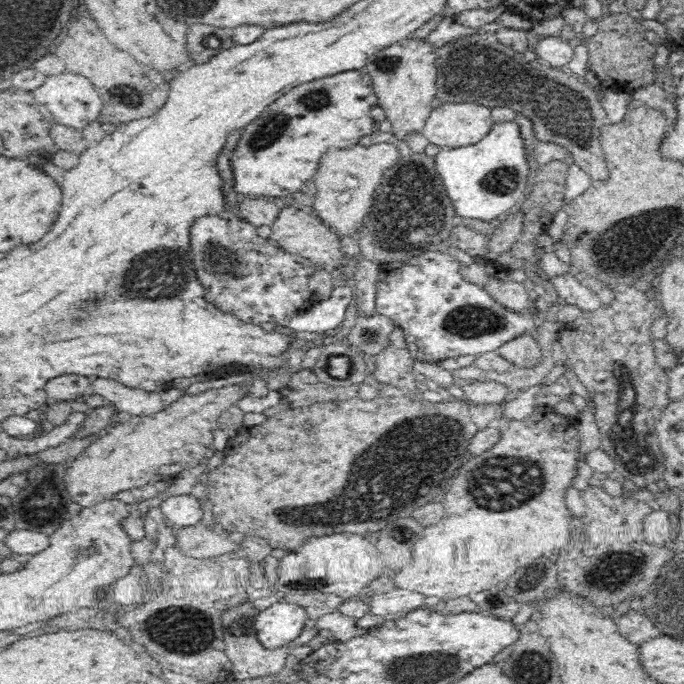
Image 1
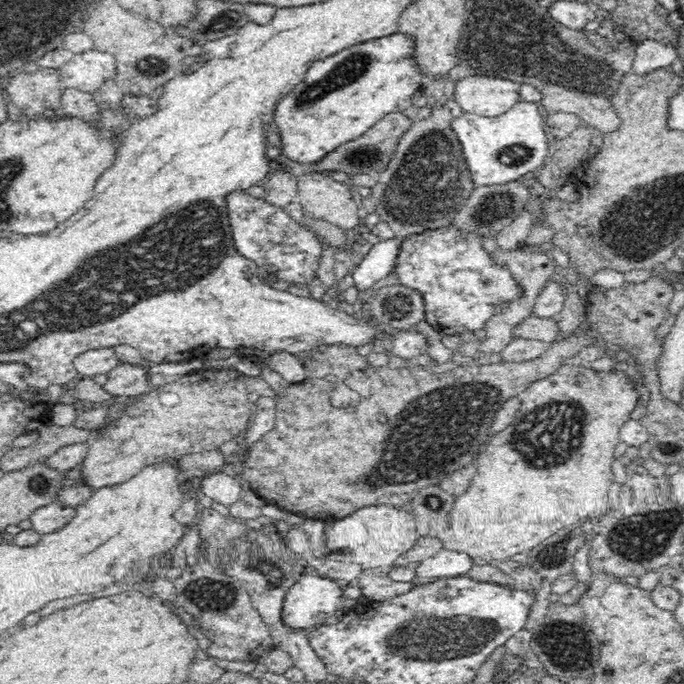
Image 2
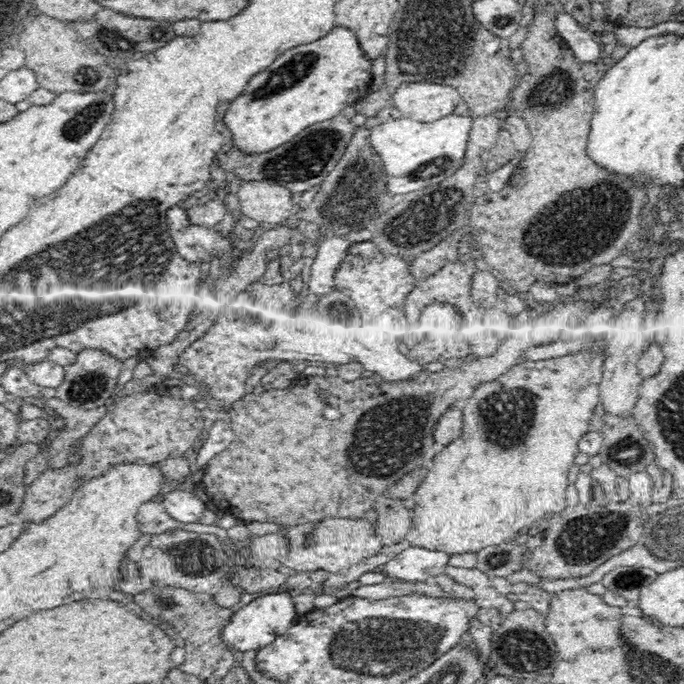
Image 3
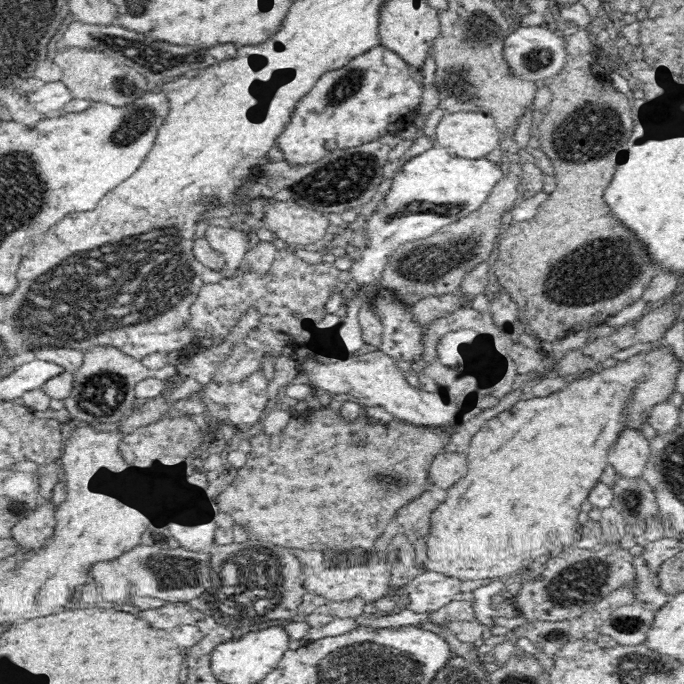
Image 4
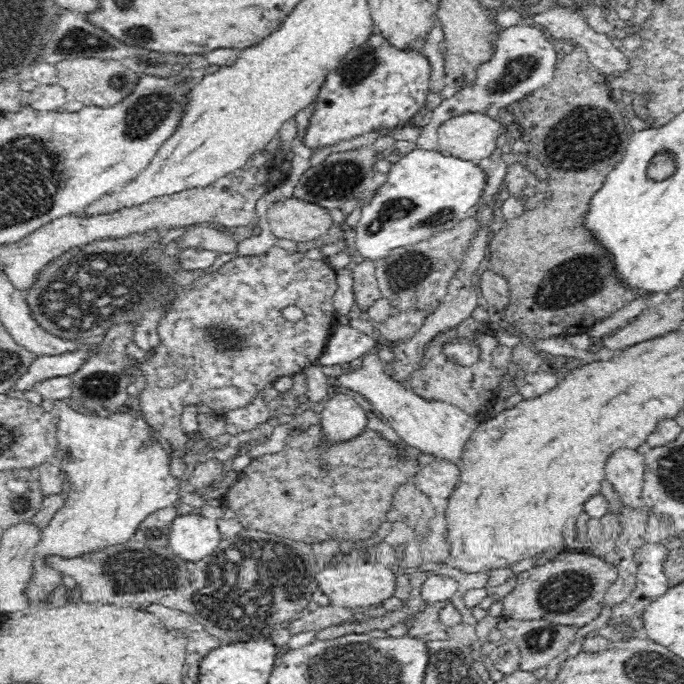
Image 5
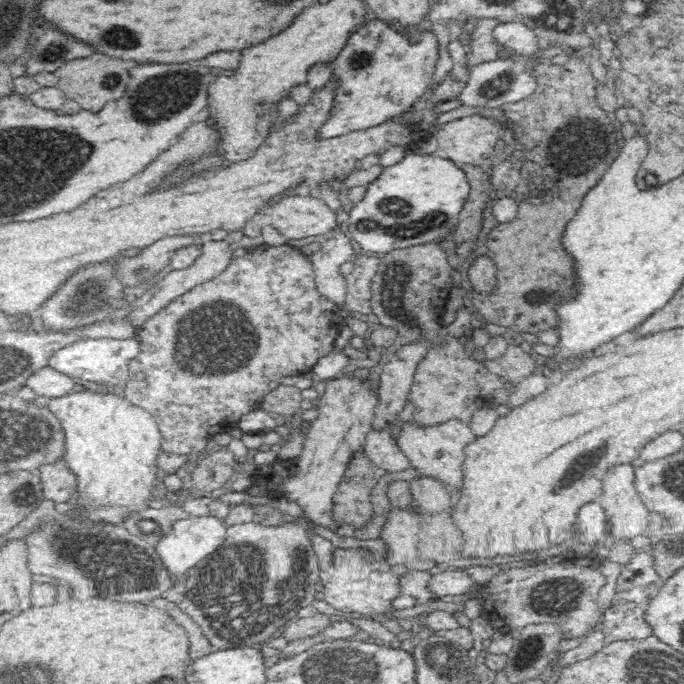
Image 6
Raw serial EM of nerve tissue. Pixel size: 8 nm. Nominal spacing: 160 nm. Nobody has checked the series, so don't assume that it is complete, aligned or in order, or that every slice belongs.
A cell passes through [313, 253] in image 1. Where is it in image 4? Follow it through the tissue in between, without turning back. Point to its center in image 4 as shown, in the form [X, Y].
[292, 224]

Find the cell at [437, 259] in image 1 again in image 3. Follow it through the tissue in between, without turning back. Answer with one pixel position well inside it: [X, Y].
[378, 282]

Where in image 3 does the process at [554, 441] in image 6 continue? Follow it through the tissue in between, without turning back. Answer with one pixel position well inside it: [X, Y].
[510, 470]

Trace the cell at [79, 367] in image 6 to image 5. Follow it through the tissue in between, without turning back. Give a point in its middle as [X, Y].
[44, 368]

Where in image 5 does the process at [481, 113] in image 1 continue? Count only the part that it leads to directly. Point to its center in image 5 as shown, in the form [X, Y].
[470, 136]

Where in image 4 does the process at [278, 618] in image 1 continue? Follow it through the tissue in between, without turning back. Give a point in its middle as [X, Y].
[241, 663]

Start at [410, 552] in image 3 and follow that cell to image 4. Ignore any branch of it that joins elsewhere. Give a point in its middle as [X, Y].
[429, 592]

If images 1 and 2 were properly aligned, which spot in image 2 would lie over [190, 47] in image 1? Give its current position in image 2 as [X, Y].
[215, 18]

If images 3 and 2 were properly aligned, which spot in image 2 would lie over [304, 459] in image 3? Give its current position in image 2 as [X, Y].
[348, 453]

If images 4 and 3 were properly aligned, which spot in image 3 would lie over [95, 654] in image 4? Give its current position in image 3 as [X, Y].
[93, 640]

